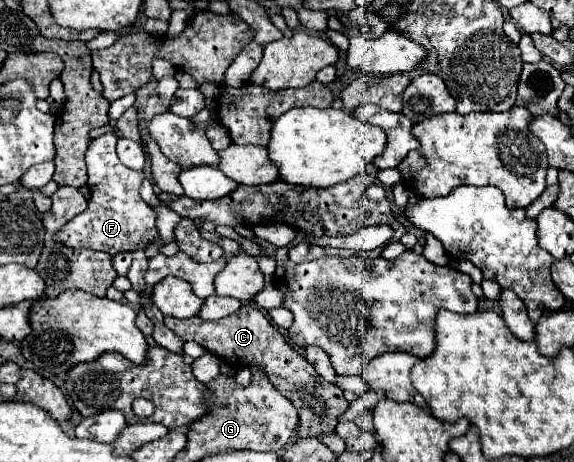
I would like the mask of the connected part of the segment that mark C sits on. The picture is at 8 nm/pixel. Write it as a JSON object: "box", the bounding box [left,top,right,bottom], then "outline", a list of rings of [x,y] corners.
{"box":[164,304,348,440],"outline":[[[242,304],[236,314],[230,314],[222,320],[208,322],[198,316],[178,320],[178,318],[166,316],[164,324],[174,334],[178,334],[184,342],[194,340],[208,352],[220,356],[222,360],[228,360],[232,368],[250,366],[250,364],[260,366],[266,372],[268,380],[276,386],[276,390],[280,390],[298,410],[298,414],[300,414],[298,440],[318,436],[320,432],[334,432],[334,428],[338,424],[338,416],[348,408],[348,402],[346,402],[342,390],[330,382],[320,380],[320,376],[316,376],[316,370],[312,368],[312,364],[308,364],[308,360],[304,360],[304,356],[300,356],[286,342],[286,338],[278,332],[278,328],[274,328],[274,324],[266,318],[266,314],[250,304]]]}

